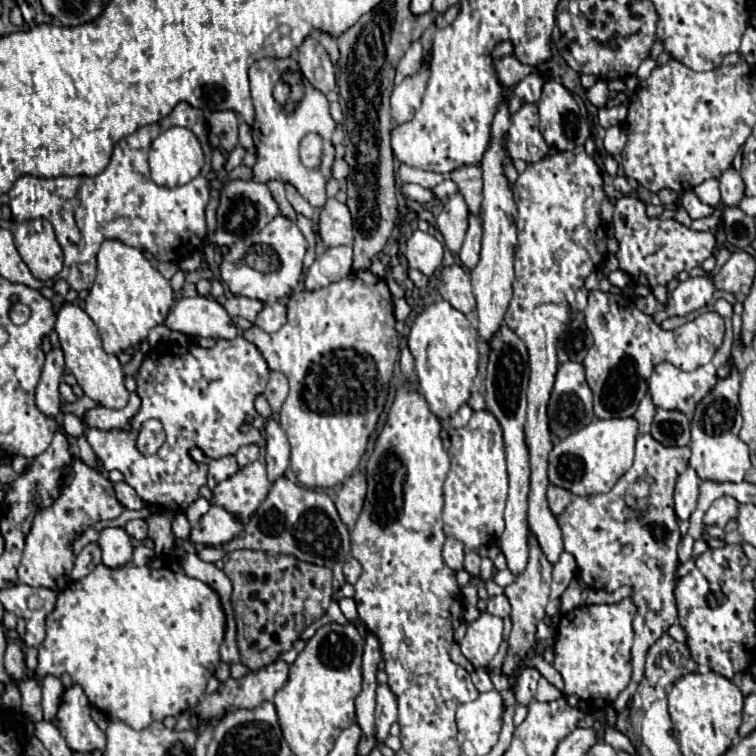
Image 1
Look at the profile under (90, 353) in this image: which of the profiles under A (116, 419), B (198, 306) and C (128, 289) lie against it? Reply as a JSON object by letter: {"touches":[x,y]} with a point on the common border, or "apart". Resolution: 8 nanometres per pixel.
{"A":{"touches":[116,408]},"B":"apart","C":{"touches":[97,331]}}

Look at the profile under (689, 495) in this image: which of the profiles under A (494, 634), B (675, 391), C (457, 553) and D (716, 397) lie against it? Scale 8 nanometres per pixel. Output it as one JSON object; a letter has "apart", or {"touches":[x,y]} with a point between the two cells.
{"A":"apart","B":"apart","C":"apart","D":{"touches":[695,472]}}

